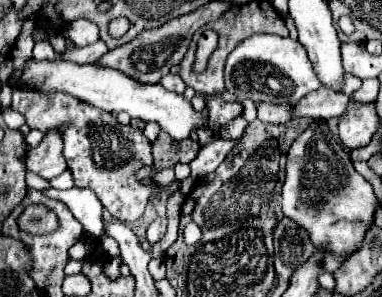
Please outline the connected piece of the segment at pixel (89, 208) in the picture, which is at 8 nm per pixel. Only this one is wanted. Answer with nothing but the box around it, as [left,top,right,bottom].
[44,187,105,239]

